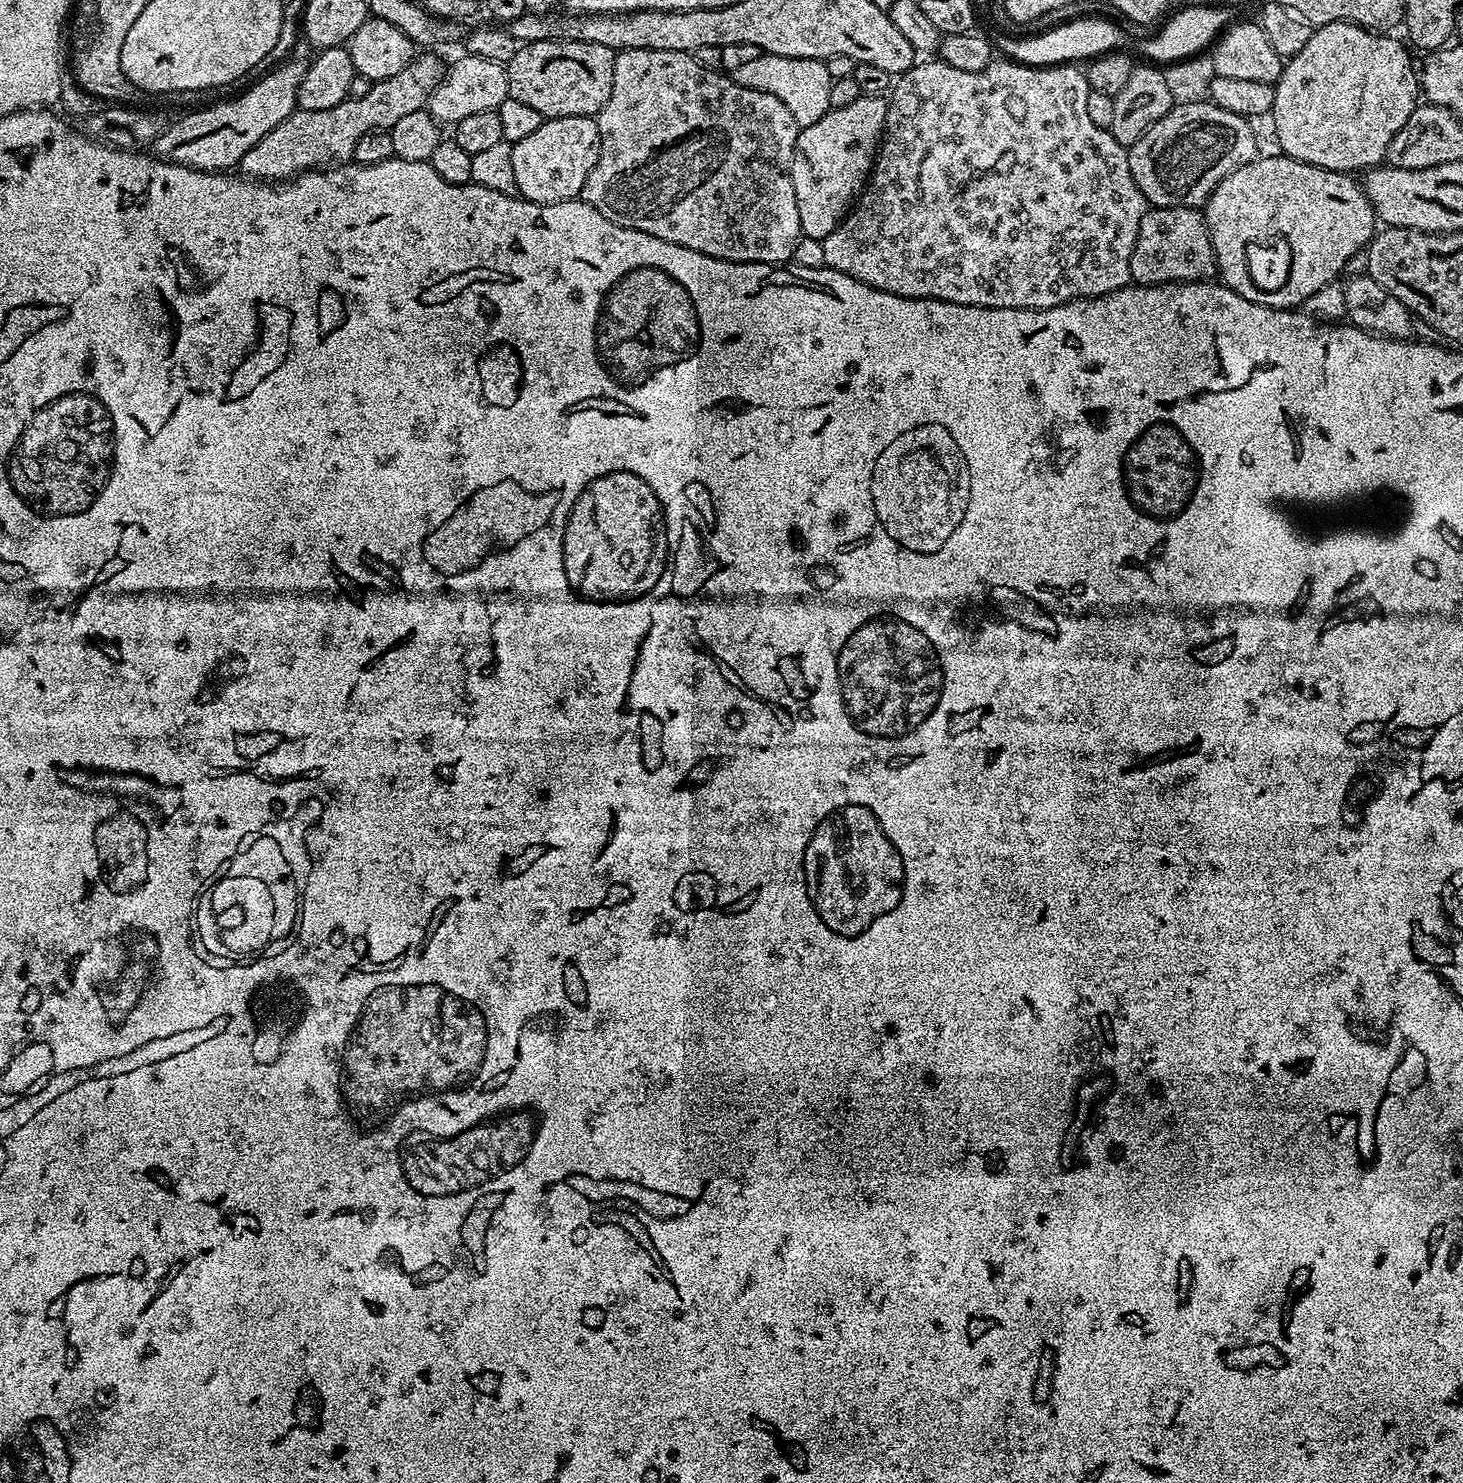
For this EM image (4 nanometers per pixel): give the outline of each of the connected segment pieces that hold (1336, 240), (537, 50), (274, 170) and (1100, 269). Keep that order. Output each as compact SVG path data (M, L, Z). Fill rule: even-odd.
M1283 154L1275 155L1261 155L1246 166L1226 174L1226 178L1222 178L1222 182L1218 182L1218 186L1209 194L1208 202L1202 211L1210 242L1214 246L1219 279L1250 302L1258 302L1267 308L1296 310L1307 305L1308 299L1318 294L1322 286L1333 283L1343 273L1346 262L1351 257L1367 249L1378 231L1378 221L1363 187L1357 181L1355 184L1352 181L1355 179L1349 173L1319 168ZM1226 228L1234 228L1234 264L1238 266L1244 262L1244 270L1228 270L1228 264L1224 260Z
M529 40L521 43L516 49L514 58L510 58L507 64L508 69L508 95L518 98L518 102L538 110L538 114L542 114L545 118L553 120L554 118L574 118L575 116L590 116L595 118L602 110L602 106L606 106L606 98L610 98L610 86L614 86L614 58L617 49L610 46L602 46L598 42L586 42L585 40Z
M417 55L398 74L373 82L362 97L338 102L338 106L330 106L330 110L294 111L286 122L274 126L274 130L270 130L258 146L241 158L239 171L257 182L283 182L317 166L347 161L362 134L391 130L394 122L406 118L406 114L421 111L428 95L439 86L445 71L445 61L440 61L436 56Z
M928 58L923 62L913 64L911 70L904 72L895 81L890 92L888 103L887 128L884 131L883 143L880 145L879 153L875 159L875 165L871 171L867 185L860 193L854 207L844 217L835 230L822 240L824 246L823 263L835 272L846 274L866 286L874 286L883 292L889 292L895 296L905 296L915 300L945 300L955 304L966 306L982 306L983 308L1053 308L1068 304L1072 300L1090 300L1094 296L1110 294L1119 288L1129 287L1132 275L1130 274L1130 254L1134 254L1134 242L1138 238L1138 226L1142 226L1142 218L1150 207L1147 198L1138 190L1134 182L1134 174L1130 174L1130 162L1128 161L1128 149L1116 141L1111 131L1102 126L1094 126L1090 119L1090 110L1086 106L1086 98L1090 91L1088 77L1083 71L1080 72L1076 66L1033 66L1021 64L1011 58L1000 58L988 65L985 72L971 72L970 70L958 70L950 66L945 60L939 58Z

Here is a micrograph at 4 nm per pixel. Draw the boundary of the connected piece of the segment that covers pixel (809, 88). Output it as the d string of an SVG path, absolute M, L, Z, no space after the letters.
M752 54L749 60L744 60L736 69L731 69L730 75L734 82L738 82L738 86L774 94L774 98L778 98L778 102L783 102L786 110L794 114L794 122L801 129L818 122L830 109L830 86L833 81L830 70L826 70L822 60Z

